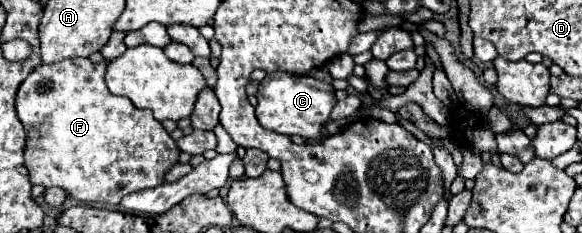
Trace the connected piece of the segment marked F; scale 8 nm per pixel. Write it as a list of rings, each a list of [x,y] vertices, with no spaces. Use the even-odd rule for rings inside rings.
[[[63,59],[37,69],[21,83],[17,91],[17,115],[27,131],[25,167],[33,185],[57,185],[67,197],[81,203],[117,205],[125,195],[165,183],[165,171],[179,163],[181,149],[163,129],[151,111],[141,111],[125,97],[115,97],[105,85],[105,69],[91,59]]]

